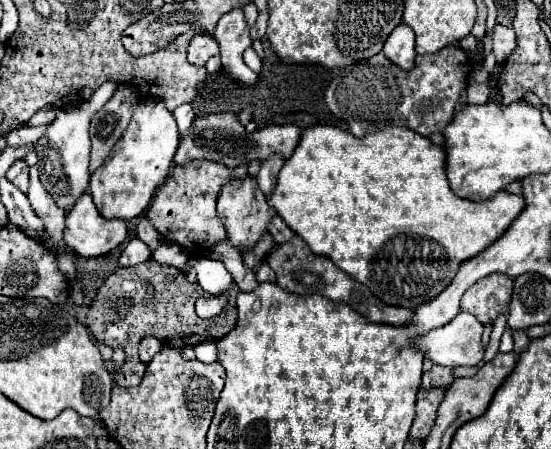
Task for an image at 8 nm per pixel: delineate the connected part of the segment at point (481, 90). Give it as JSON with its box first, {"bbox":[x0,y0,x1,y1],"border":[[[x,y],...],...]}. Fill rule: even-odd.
{"bbox":[467,83,489,105],"border":[[[481,83],[481,85],[469,85],[467,87],[467,103],[469,105],[483,105],[489,99],[489,85]]]}

